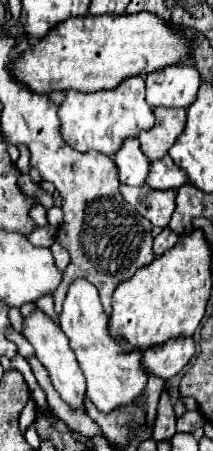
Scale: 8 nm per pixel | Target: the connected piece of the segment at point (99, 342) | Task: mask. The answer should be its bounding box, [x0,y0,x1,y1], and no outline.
[60,279,148,413]

